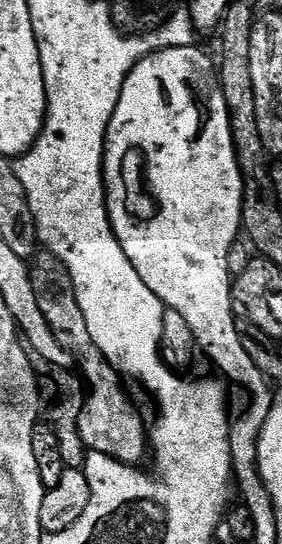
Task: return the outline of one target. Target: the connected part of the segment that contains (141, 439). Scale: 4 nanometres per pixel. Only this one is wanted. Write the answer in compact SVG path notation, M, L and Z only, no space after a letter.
M51 253L37 254L31 260L30 270L34 297L38 297L38 309L42 309L60 344L69 351L78 367L80 363L81 369L84 370L82 379L88 392L84 408L80 410L78 417L78 429L85 448L108 455L120 463L143 464L144 454L149 454L150 451L149 424L148 427L144 424L144 419L136 412L131 397L124 392L125 380L120 372L110 365L110 361L106 361L102 349L94 345L94 337L90 337L86 317L82 317L78 297L72 288L72 278L68 276L63 263Z

